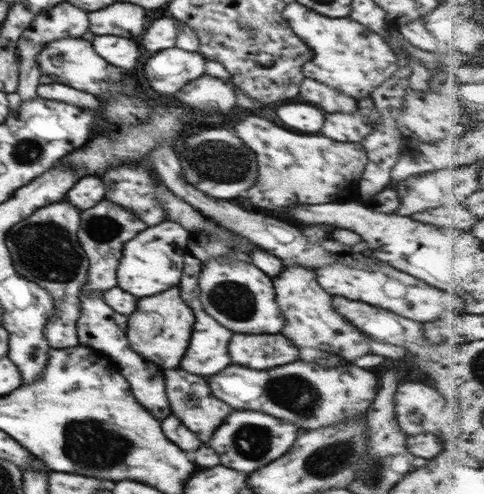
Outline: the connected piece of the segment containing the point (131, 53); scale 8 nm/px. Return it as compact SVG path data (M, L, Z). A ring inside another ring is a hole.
M116 35L96 36L92 45L94 45L96 53L100 53L102 59L106 59L108 63L112 63L116 67L124 67L124 69L132 69L140 55L140 49L134 41L116 37Z

